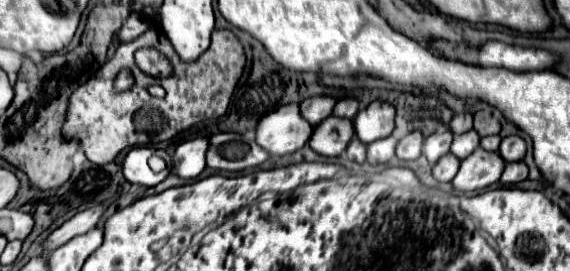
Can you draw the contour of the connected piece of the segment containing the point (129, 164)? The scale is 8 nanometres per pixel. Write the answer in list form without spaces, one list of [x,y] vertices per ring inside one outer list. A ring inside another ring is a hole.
[[[132,148],[122,164],[122,174],[130,184],[140,184],[140,186],[156,186],[170,174],[170,156],[166,156],[162,150],[152,150],[152,148]],[[150,156],[162,156],[168,162],[168,168],[162,172],[152,172],[148,166]]]

